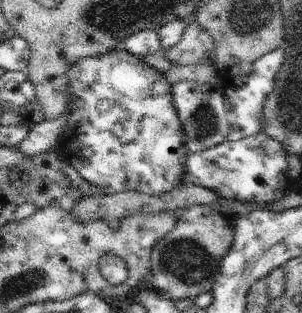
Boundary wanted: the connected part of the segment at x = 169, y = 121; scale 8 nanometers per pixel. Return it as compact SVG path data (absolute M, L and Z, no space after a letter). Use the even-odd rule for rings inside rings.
M126 50L107 51L100 54L99 57L83 57L75 62L74 65L71 65L70 69L67 69L66 77L68 78L68 86L70 87L68 109L70 104L72 112L69 114L69 122L67 122L68 132L65 136L59 135L57 140L57 150L63 156L63 159L77 170L83 180L100 189L105 195L114 195L124 193L125 191L137 191L151 196L159 196L183 184L186 158L189 154L184 145L183 124L181 124L178 110L175 108L173 102L173 85L167 81L167 78L163 74L157 68L146 64L141 57L132 55Z

